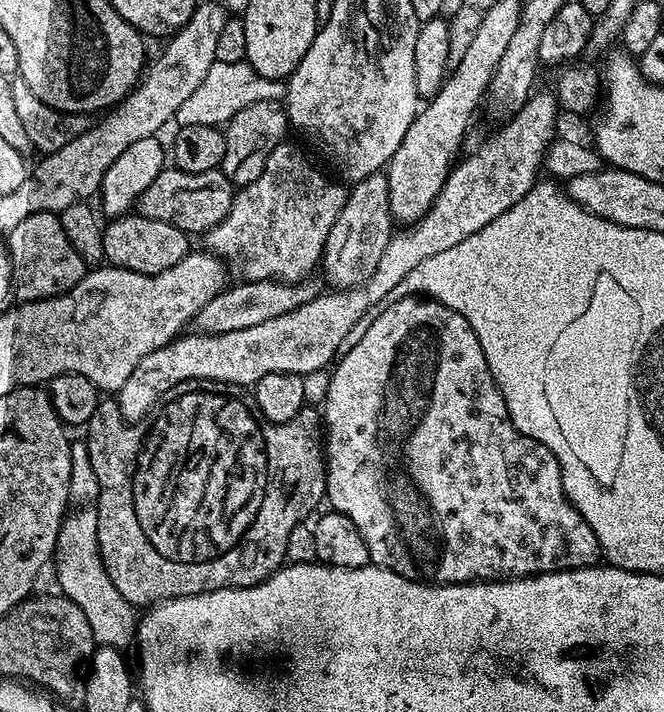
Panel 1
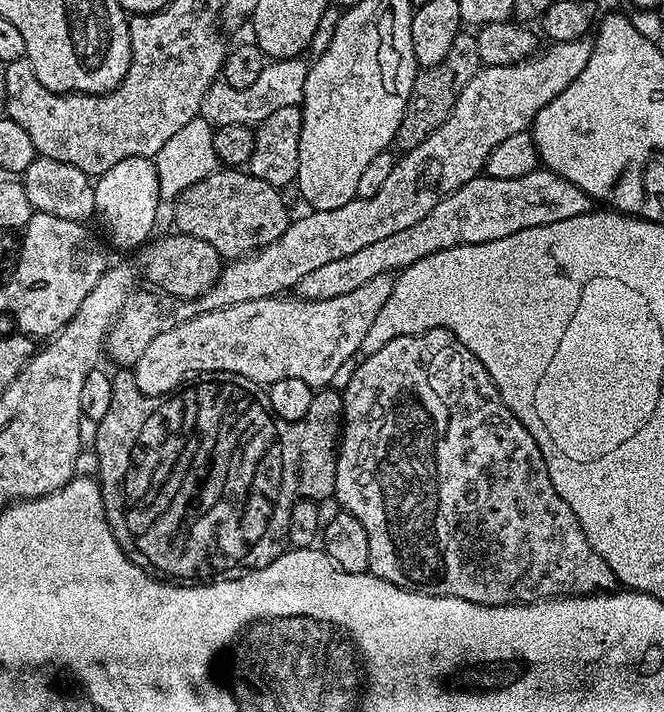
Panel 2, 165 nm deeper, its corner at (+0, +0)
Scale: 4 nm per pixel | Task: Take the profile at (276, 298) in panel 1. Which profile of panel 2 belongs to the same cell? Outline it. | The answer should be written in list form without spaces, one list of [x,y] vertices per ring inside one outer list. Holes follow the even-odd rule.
[[[537,170],[530,174],[522,174],[522,178],[494,178],[487,174],[476,176],[466,186],[454,190],[422,222],[410,226],[410,230],[398,230],[398,234],[390,234],[390,238],[381,238],[380,241],[349,254],[347,258],[338,258],[338,262],[330,262],[311,274],[306,274],[302,282],[296,285],[294,292],[301,300],[325,300],[326,298],[342,298],[342,294],[350,294],[350,290],[358,290],[358,286],[366,286],[372,278],[399,273],[414,262],[427,256],[438,254],[455,244],[481,244],[494,242],[498,238],[506,238],[510,234],[518,234],[518,230],[530,230],[530,226],[550,226],[550,222],[566,222],[566,218],[586,216],[593,211],[594,201],[574,182],[566,182],[556,172]]]

